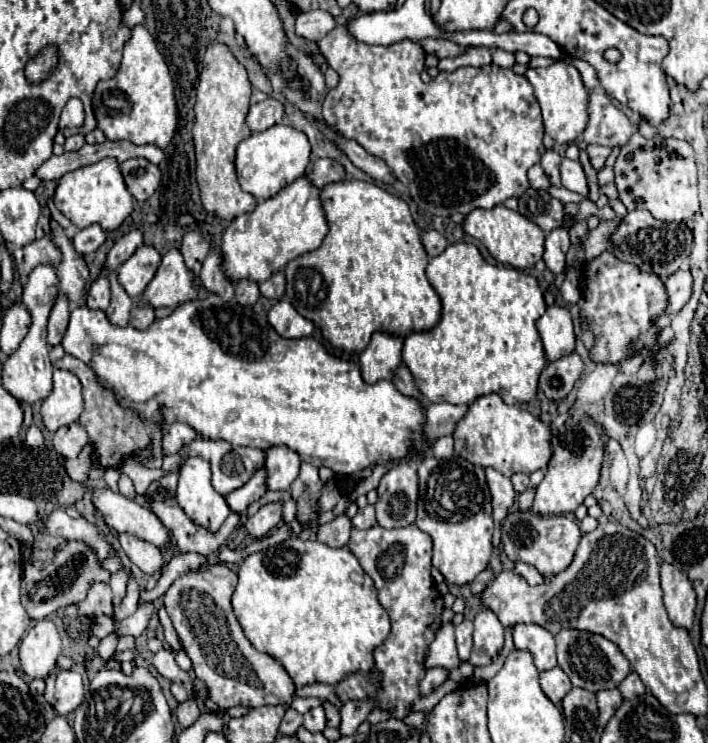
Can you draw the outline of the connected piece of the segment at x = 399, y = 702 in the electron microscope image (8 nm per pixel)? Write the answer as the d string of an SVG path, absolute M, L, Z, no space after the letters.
M415 524L405 526L405 528L393 528L393 530L387 530L383 526L371 526L369 530L353 528L349 548L357 556L357 560L361 562L363 570L375 582L377 598L379 598L381 606L389 612L389 618L391 618L391 634L383 642L383 646L379 646L375 650L375 670L381 670L383 682L373 686L373 680L369 678L371 672L357 672L357 674L351 674L349 678L345 678L343 682L337 684L337 696L343 702L357 700L357 698L369 698L369 696L377 698L379 708L387 708L387 710L393 712L393 718L403 720L409 714L411 704L419 698L417 684L425 676L423 660L425 660L425 654L427 654L427 648L429 648L431 640L435 638L435 634L441 626L443 598L437 592L437 588L433 584L433 578L431 578L431 538L425 532L421 532Z

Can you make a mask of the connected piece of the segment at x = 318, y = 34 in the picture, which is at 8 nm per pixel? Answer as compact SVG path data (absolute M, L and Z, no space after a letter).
M325 10L301 12L295 22L297 34L303 36L305 40L313 40L313 42L317 42L317 38L323 38L325 34L329 34L333 28L335 28L335 20Z

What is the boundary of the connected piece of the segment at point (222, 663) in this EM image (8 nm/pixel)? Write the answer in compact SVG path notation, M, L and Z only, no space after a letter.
M223 562L187 570L165 592L165 608L193 662L195 676L209 688L209 696L221 708L231 706L289 706L295 700L295 684L285 668L251 646L231 608L237 574Z

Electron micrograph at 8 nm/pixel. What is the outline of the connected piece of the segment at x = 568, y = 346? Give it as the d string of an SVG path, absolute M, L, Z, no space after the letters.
M547 306L545 314L537 320L537 330L541 334L549 362L563 358L565 354L571 354L575 350L575 332L567 308Z

